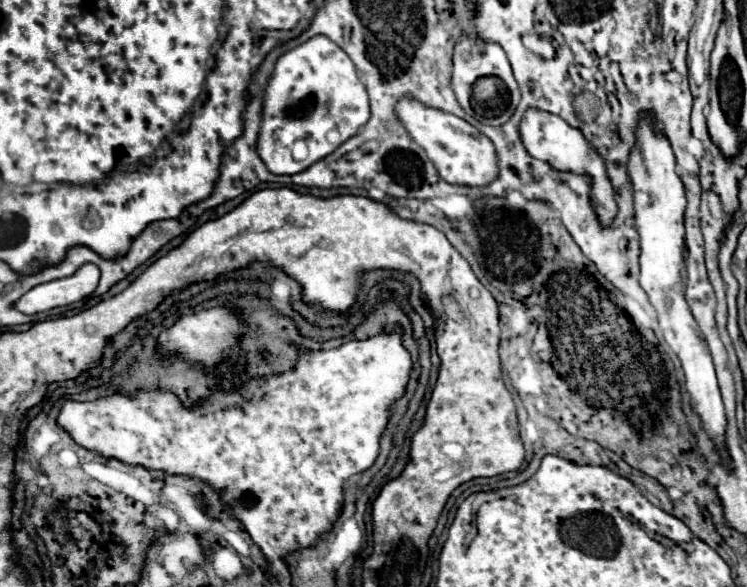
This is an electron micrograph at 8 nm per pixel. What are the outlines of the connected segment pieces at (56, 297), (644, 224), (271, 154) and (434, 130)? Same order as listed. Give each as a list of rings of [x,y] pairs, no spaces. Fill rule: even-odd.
[[[87,263],[71,277],[33,287],[19,299],[19,303],[15,303],[15,307],[21,313],[33,315],[39,311],[49,311],[53,307],[73,305],[73,303],[79,303],[81,297],[83,299],[89,297],[95,291],[97,283],[99,283],[99,269]]]
[[[643,119],[637,127],[637,143],[629,155],[629,177],[633,185],[635,197],[635,219],[637,231],[641,237],[641,275],[639,285],[647,293],[651,305],[659,315],[659,325],[663,337],[671,351],[679,357],[683,371],[685,371],[685,385],[695,401],[695,413],[701,417],[705,431],[723,451],[725,441],[725,409],[721,403],[717,377],[711,361],[711,353],[703,333],[691,315],[691,309],[685,301],[685,287],[687,287],[687,245],[685,245],[685,189],[675,171],[675,155],[671,145],[663,135],[655,135],[653,125],[649,119]]]
[[[317,35],[275,63],[263,101],[257,151],[275,175],[295,175],[333,153],[369,119],[369,99],[355,65],[341,47]]]
[[[403,99],[403,125],[413,141],[427,151],[439,175],[447,183],[487,187],[495,181],[495,151],[491,151],[491,141],[467,121],[437,109],[429,109],[419,101]]]

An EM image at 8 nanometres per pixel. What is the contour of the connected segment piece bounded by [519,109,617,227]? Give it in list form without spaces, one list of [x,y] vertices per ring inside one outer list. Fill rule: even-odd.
[[[529,109],[519,125],[521,139],[525,149],[535,159],[547,159],[547,163],[557,171],[569,171],[575,175],[587,175],[591,179],[591,205],[595,209],[595,215],[601,223],[601,227],[609,227],[617,215],[617,201],[613,195],[613,185],[607,175],[607,165],[601,153],[585,139],[581,129],[571,127],[567,121],[563,121],[557,115],[551,115],[547,111],[535,111]]]

